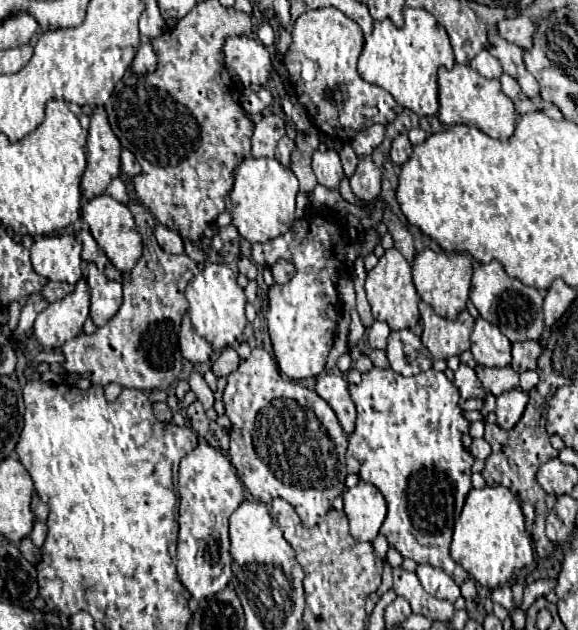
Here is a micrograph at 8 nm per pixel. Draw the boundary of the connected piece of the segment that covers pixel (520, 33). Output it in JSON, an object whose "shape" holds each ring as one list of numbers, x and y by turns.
{"shape":[[517,16,517,18,505,18,499,22,499,34,511,42,517,44,523,50,531,50,533,46,533,34,535,26,527,16]]}

